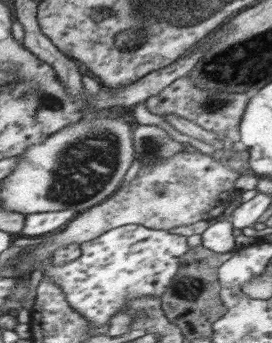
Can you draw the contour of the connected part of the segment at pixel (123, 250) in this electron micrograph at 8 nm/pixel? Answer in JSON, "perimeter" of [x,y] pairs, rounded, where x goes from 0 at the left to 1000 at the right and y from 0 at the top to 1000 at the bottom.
{"perimeter":[[[456,656],[382,679],[357,700],[313,706],[283,758],[202,776],[191,755],[176,755],[143,778],[165,813],[191,810],[224,834],[272,904],[298,907],[346,950],[382,950],[471,875],[603,860],[691,720],[676,688],[522,656]]]}

